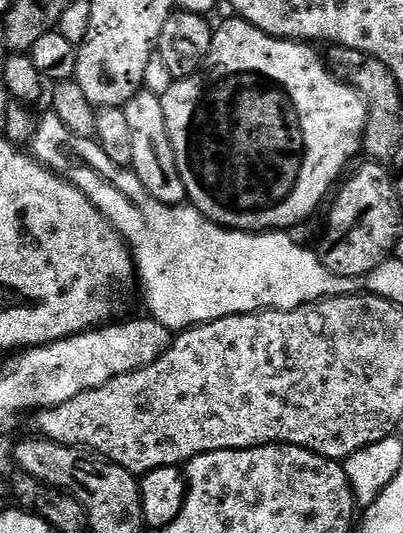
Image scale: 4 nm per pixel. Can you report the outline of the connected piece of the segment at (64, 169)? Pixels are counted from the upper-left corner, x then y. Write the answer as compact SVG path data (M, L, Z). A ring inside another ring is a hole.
M53 112L41 115L38 130L34 133L32 154L43 166L49 166L54 173L80 188L86 199L96 204L98 211L113 224L134 255L137 277L140 282L142 278L142 286L146 289L149 317L155 318L172 332L188 330L191 326L201 326L204 322L215 322L233 314L255 314L257 310L295 310L321 298L337 298L359 289L359 279L330 274L317 253L311 247L309 250L306 246L298 246L296 239L289 238L289 233L231 230L217 226L189 204L160 204L160 200L152 197L144 184L140 184L133 169L112 164L97 140L68 132L60 116Z

